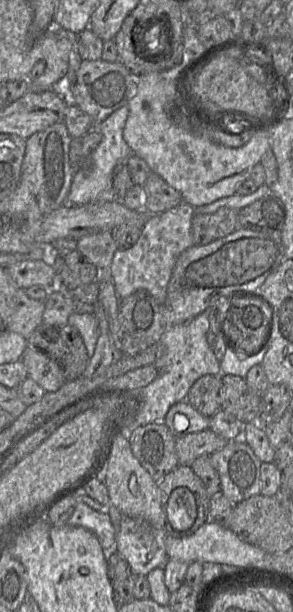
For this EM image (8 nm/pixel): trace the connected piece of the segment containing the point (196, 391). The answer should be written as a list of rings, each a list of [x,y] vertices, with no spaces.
[[[204,375],[192,385],[186,401],[202,415],[211,418],[221,407],[220,387],[220,375]]]

